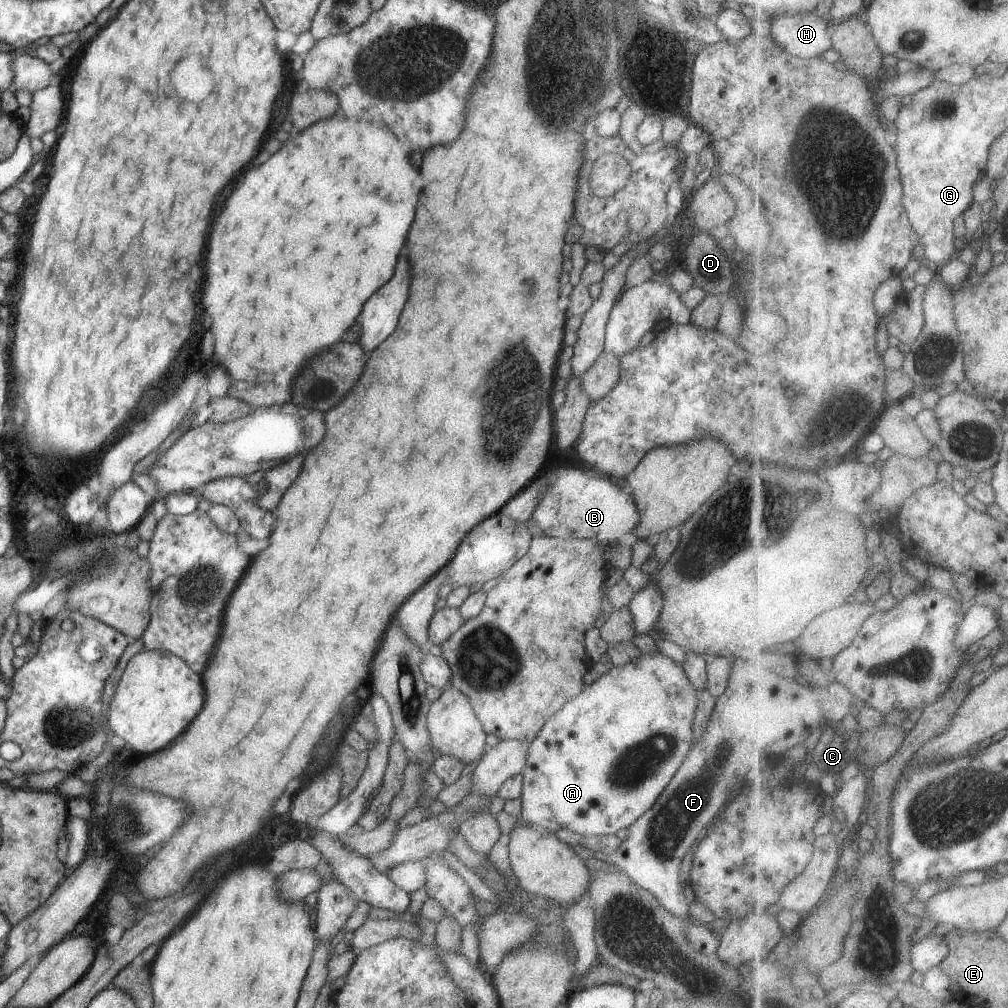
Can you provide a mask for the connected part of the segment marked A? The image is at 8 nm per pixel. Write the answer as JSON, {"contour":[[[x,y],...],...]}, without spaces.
{"contour":[[[660,652],[654,654],[641,653],[632,662],[627,662],[622,666],[610,666],[606,673],[602,674],[591,685],[586,686],[576,698],[570,699],[556,714],[553,714],[544,723],[540,732],[538,732],[538,736],[529,744],[526,766],[521,772],[523,778],[521,820],[528,825],[554,832],[559,829],[568,829],[578,835],[579,839],[584,836],[614,835],[618,830],[628,828],[657,801],[658,795],[662,794],[670,779],[676,774],[678,767],[684,762],[684,758],[686,758],[690,747],[695,741],[693,722],[698,701],[698,690],[686,676],[684,669],[682,669],[682,664]]]}

